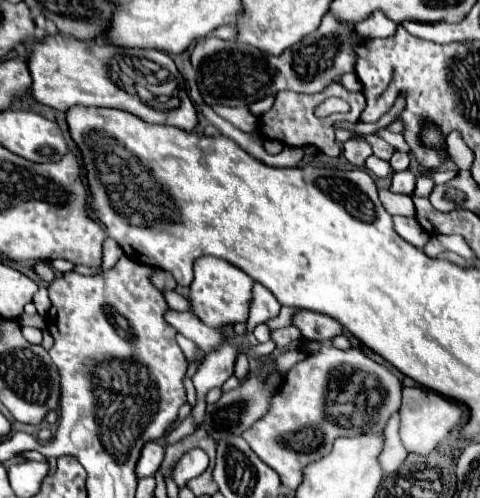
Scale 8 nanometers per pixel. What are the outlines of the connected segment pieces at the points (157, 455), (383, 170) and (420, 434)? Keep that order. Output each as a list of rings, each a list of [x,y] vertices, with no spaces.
[[[148,441],[142,451],[140,451],[140,459],[136,463],[136,477],[142,479],[142,477],[152,477],[156,473],[156,469],[160,467],[164,459],[164,447],[154,443],[154,441]]]
[[[374,155],[368,157],[368,161],[364,163],[364,167],[366,167],[370,173],[374,173],[376,177],[388,177],[388,175],[392,173],[392,167],[390,167],[386,161],[382,161],[382,159],[374,157]]]
[[[404,387],[402,389],[402,425],[400,425],[400,439],[406,447],[408,453],[418,453],[418,455],[428,455],[442,439],[448,437],[448,433],[462,423],[464,417],[464,407],[458,401],[446,399],[440,393],[434,393],[424,387]]]

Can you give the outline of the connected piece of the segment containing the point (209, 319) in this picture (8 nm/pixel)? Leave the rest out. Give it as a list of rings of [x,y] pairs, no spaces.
[[[200,257],[194,261],[194,281],[190,283],[188,291],[190,313],[196,315],[204,325],[214,329],[220,329],[224,325],[246,323],[252,303],[252,285],[254,279],[250,279],[232,263],[222,261],[218,257]]]

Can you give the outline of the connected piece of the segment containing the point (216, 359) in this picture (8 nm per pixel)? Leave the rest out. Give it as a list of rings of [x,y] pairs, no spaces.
[[[222,343],[222,347],[214,353],[210,353],[202,367],[198,369],[198,373],[194,375],[194,387],[196,387],[196,393],[198,393],[198,405],[194,407],[194,415],[196,415],[196,421],[202,423],[204,419],[204,397],[210,389],[214,387],[222,387],[226,383],[226,379],[234,373],[234,359],[238,355],[238,347],[234,347],[232,343],[228,343],[228,347]]]

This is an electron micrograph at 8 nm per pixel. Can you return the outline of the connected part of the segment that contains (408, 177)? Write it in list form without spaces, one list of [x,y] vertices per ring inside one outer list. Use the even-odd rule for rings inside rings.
[[[412,171],[394,173],[390,191],[394,191],[394,193],[404,193],[404,195],[412,195],[414,187],[416,187],[416,175],[414,175]]]

